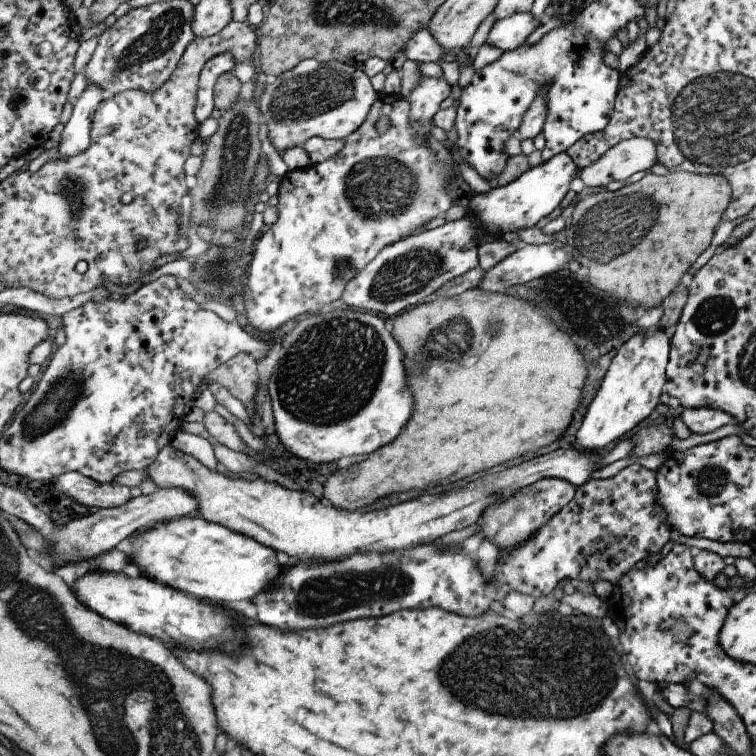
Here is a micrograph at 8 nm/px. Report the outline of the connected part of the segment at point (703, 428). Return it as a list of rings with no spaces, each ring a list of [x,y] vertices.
[[[685,408],[680,418],[694,434],[706,434],[726,424],[735,423],[735,418],[723,410],[708,408]]]

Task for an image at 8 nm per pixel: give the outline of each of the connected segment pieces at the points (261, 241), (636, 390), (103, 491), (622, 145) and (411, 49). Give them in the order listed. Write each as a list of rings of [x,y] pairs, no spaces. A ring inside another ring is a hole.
[[[384,92],[377,94],[377,99],[370,109],[366,120],[359,125],[359,127],[344,138],[345,143],[340,152],[334,156],[323,160],[322,162],[312,164],[308,168],[302,168],[301,171],[288,171],[283,177],[280,178],[278,196],[278,219],[274,224],[258,236],[256,243],[252,246],[253,259],[249,268],[249,273],[246,280],[246,296],[244,297],[244,304],[248,320],[252,326],[260,328],[262,332],[272,332],[276,330],[291,318],[296,318],[298,314],[308,314],[311,312],[320,313],[324,304],[338,300],[343,293],[344,287],[348,284],[351,278],[354,278],[386,245],[395,243],[404,237],[410,236],[417,228],[426,224],[434,217],[443,217],[446,210],[453,204],[457,203],[456,199],[450,198],[446,195],[446,178],[449,177],[448,173],[450,168],[446,168],[442,162],[439,162],[436,157],[436,152],[426,145],[420,145],[415,140],[413,134],[412,124],[410,120],[410,103],[408,99],[402,96],[387,95]],[[380,116],[388,116],[392,123],[391,128],[385,134],[379,134],[374,127],[375,122]]]
[[[658,328],[650,336],[640,331],[617,348],[602,385],[587,408],[580,430],[576,432],[579,450],[602,450],[650,416],[652,410],[660,403],[660,395],[664,393],[670,341],[671,338],[668,338],[665,329]]]
[[[78,471],[62,474],[54,480],[55,488],[73,498],[76,503],[96,508],[114,508],[125,505],[130,500],[130,488],[115,481],[101,483],[93,478],[84,476]]]
[[[631,137],[609,148],[594,164],[578,172],[586,191],[604,190],[614,180],[628,180],[636,172],[650,170],[657,163],[657,150],[652,139]]]
[[[422,29],[415,32],[412,38],[405,44],[400,59],[410,59],[419,62],[436,62],[439,63],[444,58],[443,49],[440,43],[434,40],[430,31]]]

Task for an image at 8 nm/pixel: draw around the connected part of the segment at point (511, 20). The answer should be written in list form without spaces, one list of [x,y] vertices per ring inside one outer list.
[[[516,13],[512,16],[497,19],[485,44],[498,47],[500,51],[511,51],[520,47],[527,36],[540,26],[537,18],[530,13]]]

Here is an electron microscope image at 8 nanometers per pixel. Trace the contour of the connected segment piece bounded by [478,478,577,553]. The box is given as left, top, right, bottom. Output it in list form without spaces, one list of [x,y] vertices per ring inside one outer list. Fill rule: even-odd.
[[[543,478],[530,486],[519,490],[513,497],[503,503],[488,507],[481,516],[478,524],[484,537],[496,542],[499,552],[515,551],[522,543],[532,538],[535,532],[543,527],[563,506],[575,497],[577,487],[565,480]]]

